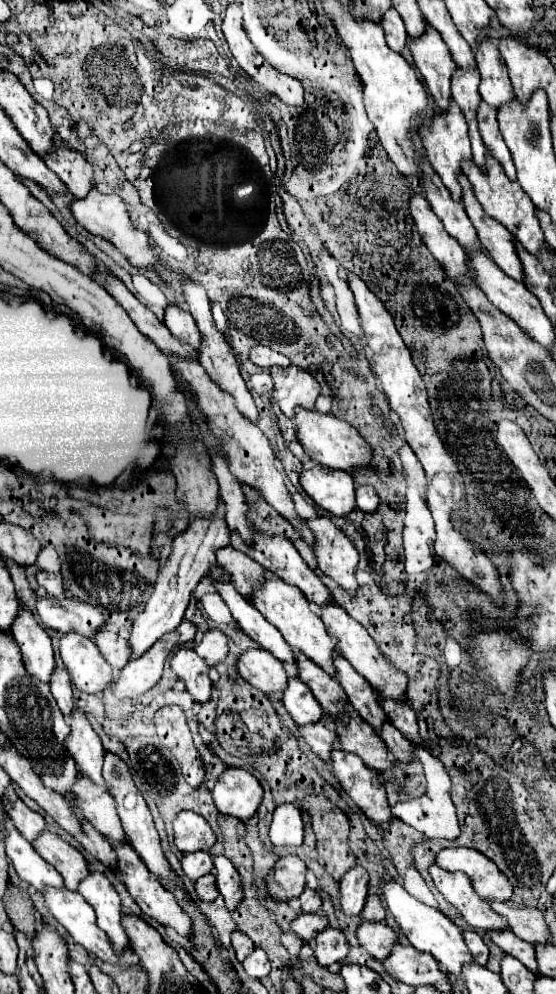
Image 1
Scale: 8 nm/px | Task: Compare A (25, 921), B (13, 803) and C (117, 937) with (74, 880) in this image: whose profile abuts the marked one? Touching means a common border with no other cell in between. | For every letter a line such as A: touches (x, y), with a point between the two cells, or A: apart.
A: apart
B: touches (39, 836)
C: touches (82, 880)

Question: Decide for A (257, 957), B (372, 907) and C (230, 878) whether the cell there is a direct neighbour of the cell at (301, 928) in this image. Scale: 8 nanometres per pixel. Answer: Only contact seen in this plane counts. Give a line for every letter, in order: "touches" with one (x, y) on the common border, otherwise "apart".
A: apart
B: apart
C: apart

